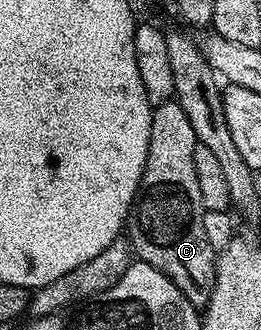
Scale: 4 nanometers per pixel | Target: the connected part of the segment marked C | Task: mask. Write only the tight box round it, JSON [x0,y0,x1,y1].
[125,102,217,308]

